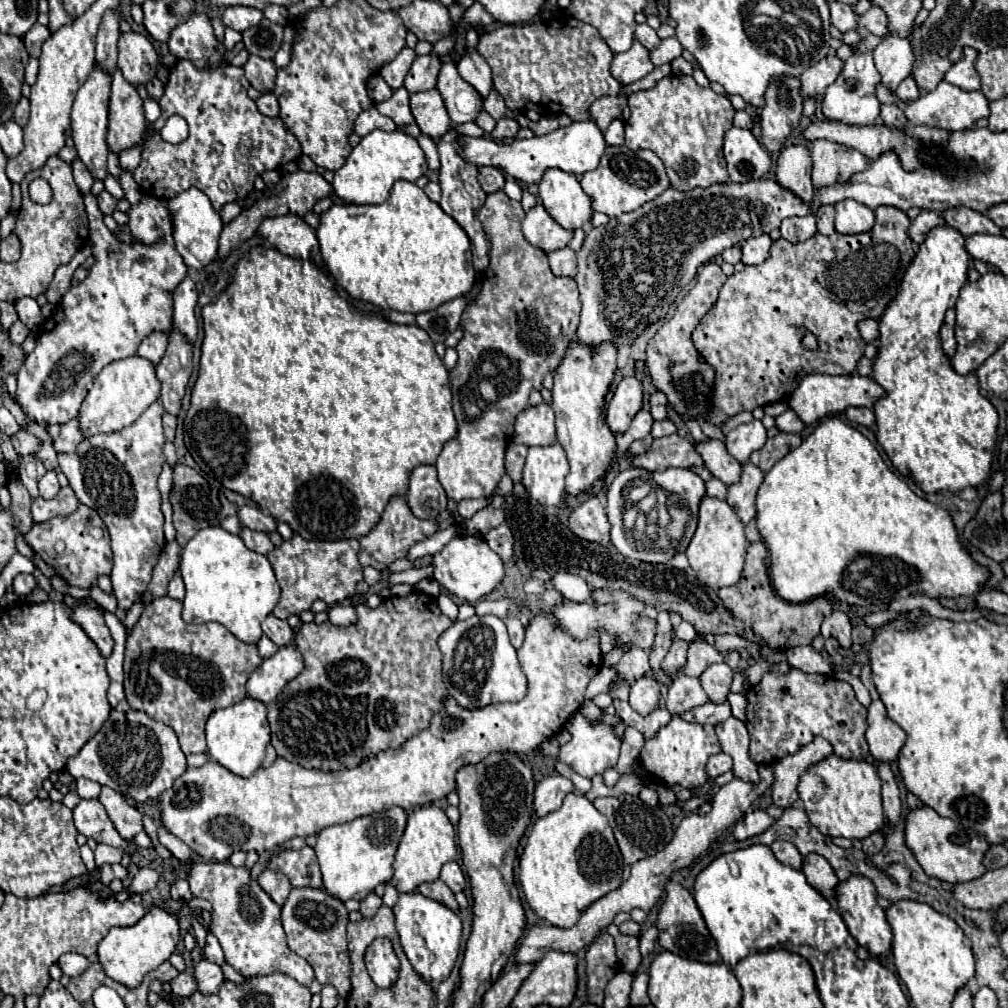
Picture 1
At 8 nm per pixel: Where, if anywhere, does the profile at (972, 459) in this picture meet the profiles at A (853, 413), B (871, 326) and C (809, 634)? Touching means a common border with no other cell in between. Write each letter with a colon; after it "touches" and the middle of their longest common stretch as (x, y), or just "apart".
A: touches (874, 416)
B: touches (878, 330)
C: apart

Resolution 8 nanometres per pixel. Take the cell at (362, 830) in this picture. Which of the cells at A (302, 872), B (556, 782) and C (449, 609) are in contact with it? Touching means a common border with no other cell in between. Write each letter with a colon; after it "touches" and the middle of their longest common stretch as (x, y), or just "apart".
A: touches (319, 867)
B: apart
C: apart

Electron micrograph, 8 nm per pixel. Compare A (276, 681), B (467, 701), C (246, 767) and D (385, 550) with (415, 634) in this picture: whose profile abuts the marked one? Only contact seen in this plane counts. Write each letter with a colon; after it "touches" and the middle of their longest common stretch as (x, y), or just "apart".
A: touches (295, 676)
B: touches (442, 659)
C: touches (268, 724)
D: apart

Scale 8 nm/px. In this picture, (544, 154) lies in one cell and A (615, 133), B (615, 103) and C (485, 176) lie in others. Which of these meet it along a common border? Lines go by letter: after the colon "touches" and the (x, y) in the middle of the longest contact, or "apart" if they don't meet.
A: touches (604, 139)
B: touches (597, 125)
C: touches (492, 166)

